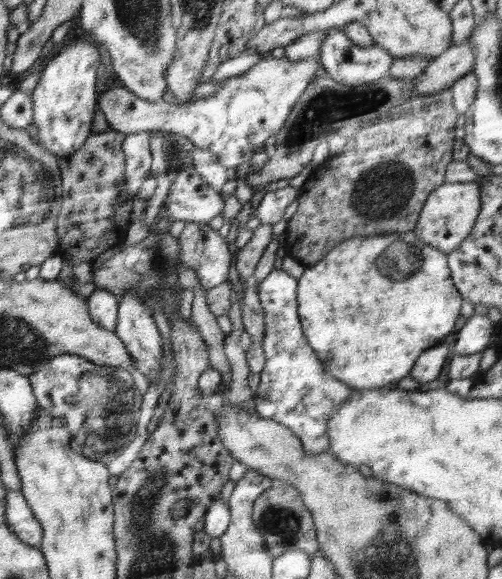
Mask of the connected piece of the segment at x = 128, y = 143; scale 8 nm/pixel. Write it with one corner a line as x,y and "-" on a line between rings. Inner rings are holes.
151,133
127,134
123,141
123,154
126,158
125,175
127,189
137,193
152,165
149,139

